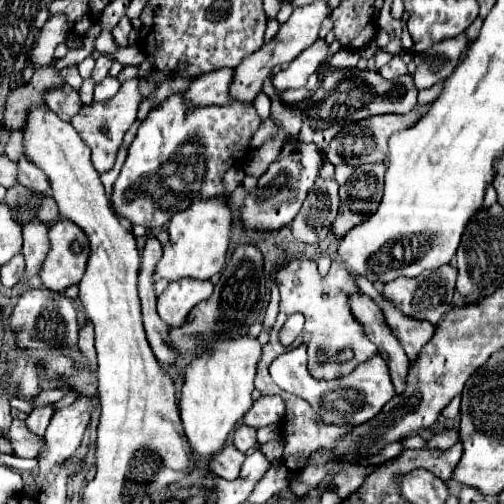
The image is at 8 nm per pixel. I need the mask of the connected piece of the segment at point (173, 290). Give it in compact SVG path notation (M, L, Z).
M182 278L170 282L158 298L158 314L170 326L182 326L188 312L202 300L210 298L214 284L210 280Z

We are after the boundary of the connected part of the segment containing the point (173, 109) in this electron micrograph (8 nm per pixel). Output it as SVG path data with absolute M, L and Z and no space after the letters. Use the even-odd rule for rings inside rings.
M172 94L140 124L128 148L126 162L112 186L112 208L120 218L158 230L172 214L186 210L194 200L222 194L222 176L232 166L242 166L252 154L248 142L258 130L260 116L254 106L232 102L230 106L206 106L186 110L182 94Z

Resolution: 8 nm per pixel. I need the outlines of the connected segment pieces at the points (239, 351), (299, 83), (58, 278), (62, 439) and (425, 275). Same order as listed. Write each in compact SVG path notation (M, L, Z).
M242 334L238 338L224 338L216 342L206 354L200 354L186 366L184 386L180 396L180 418L190 446L202 454L212 456L220 452L226 438L236 430L242 416L252 406L252 390L256 368L262 356L258 336Z
M316 40L310 48L306 48L296 60L290 62L290 66L278 74L272 76L276 92L284 90L296 90L306 86L306 80L310 74L314 74L320 68L320 62L326 58L328 46L324 40Z
M58 220L48 228L50 252L40 268L40 280L44 288L64 292L68 286L78 284L86 258L90 254L88 238L70 220Z
M78 398L70 406L54 412L54 418L50 420L50 426L44 434L46 446L38 456L40 472L36 478L36 487L40 486L56 464L62 464L80 448L94 402L96 400L92 398Z
M444 264L434 272L422 272L416 278L396 278L392 282L386 282L382 296L388 302L394 302L394 306L398 306L398 310L408 318L418 318L418 320L438 324L442 316L450 310L450 302L456 290L454 282L456 282L456 268L452 268L450 264Z

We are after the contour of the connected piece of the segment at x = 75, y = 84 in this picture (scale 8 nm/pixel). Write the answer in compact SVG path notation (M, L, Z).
M70 64L70 66L66 66L66 68L62 68L62 76L64 76L64 80L72 86L72 88L80 88L82 86L82 78L80 78L80 74L78 74L78 68L76 68L76 64Z

